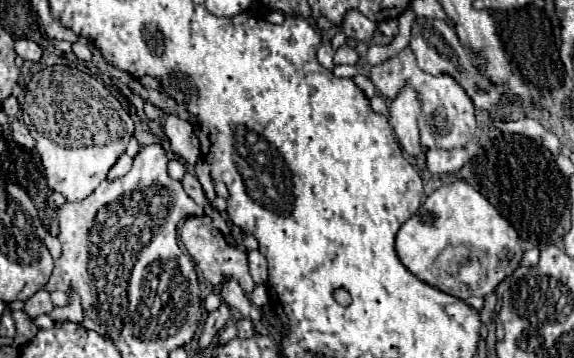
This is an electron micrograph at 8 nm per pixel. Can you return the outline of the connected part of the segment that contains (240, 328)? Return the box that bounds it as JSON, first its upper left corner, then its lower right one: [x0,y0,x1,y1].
[235,318,255,338]

